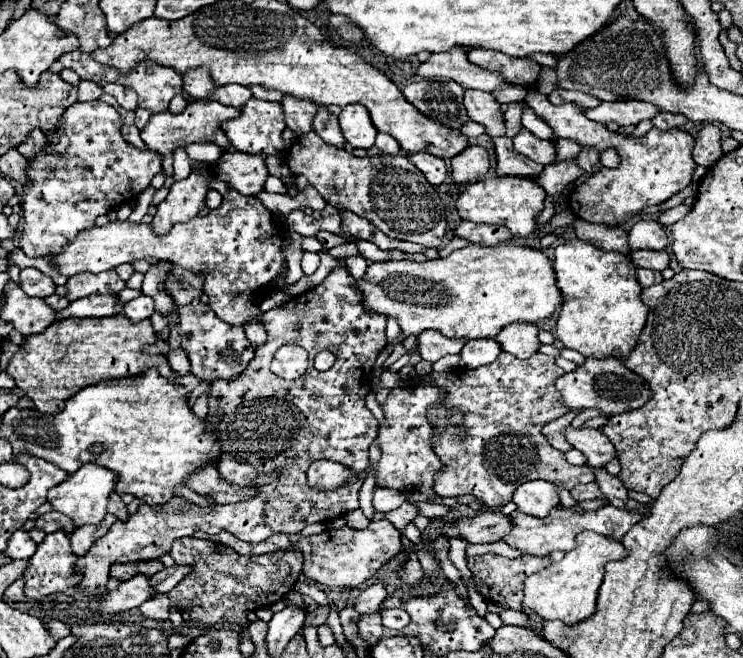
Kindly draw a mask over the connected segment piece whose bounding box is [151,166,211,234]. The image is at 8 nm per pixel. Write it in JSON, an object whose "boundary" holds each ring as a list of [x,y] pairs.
{"boundary":[[[209,166],[195,168],[185,180],[173,182],[167,198],[157,206],[157,214],[151,222],[157,234],[165,234],[175,222],[187,222],[205,208],[205,194],[209,190],[211,172]]]}

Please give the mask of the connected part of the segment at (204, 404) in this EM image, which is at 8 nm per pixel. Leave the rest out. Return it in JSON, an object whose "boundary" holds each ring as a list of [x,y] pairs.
{"boundary":[[[207,389],[202,393],[197,401],[195,402],[192,411],[199,418],[205,418],[208,412],[208,397],[210,394],[210,389]]]}

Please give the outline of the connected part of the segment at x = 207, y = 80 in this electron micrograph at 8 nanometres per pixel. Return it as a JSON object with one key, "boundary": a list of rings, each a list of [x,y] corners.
{"boundary":[[[197,70],[197,72],[189,72],[189,74],[185,74],[183,76],[183,92],[189,96],[189,98],[193,98],[193,100],[203,100],[203,98],[207,98],[211,92],[213,92],[213,88],[215,88],[215,84],[213,84],[213,80],[211,80],[211,76],[207,74],[207,70]]]}

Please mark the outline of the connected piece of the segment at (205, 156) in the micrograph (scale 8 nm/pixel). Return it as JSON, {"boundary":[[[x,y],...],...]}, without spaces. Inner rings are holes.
{"boundary":[[[189,144],[189,146],[185,146],[185,152],[191,160],[213,164],[221,158],[223,150],[217,144]]]}

